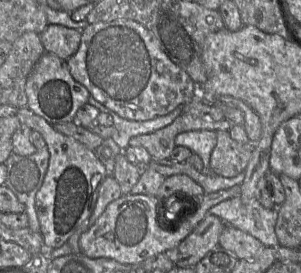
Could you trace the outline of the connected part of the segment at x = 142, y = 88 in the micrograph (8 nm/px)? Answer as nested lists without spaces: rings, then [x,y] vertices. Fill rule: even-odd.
[[[133,20],[88,24],[81,31],[78,50],[66,63],[72,77],[89,90],[92,98],[127,120],[147,121],[167,115],[198,96],[196,83],[163,51],[156,36]]]

